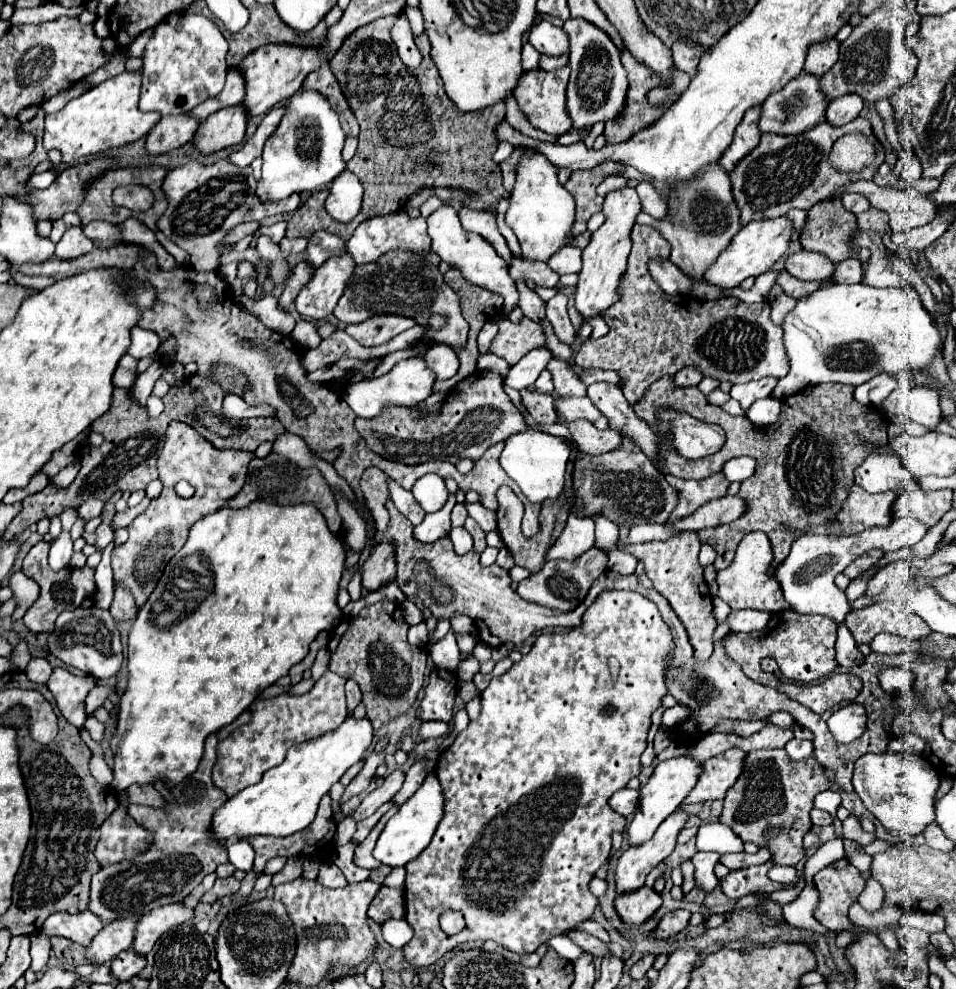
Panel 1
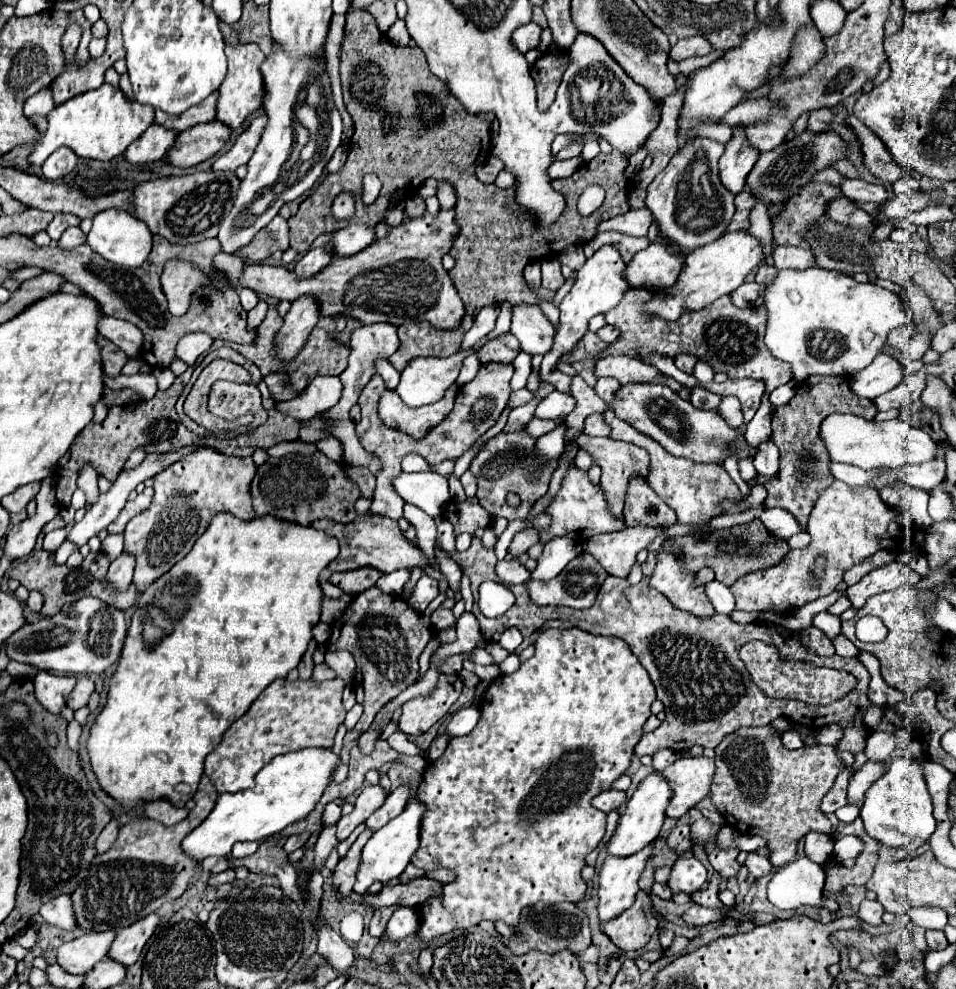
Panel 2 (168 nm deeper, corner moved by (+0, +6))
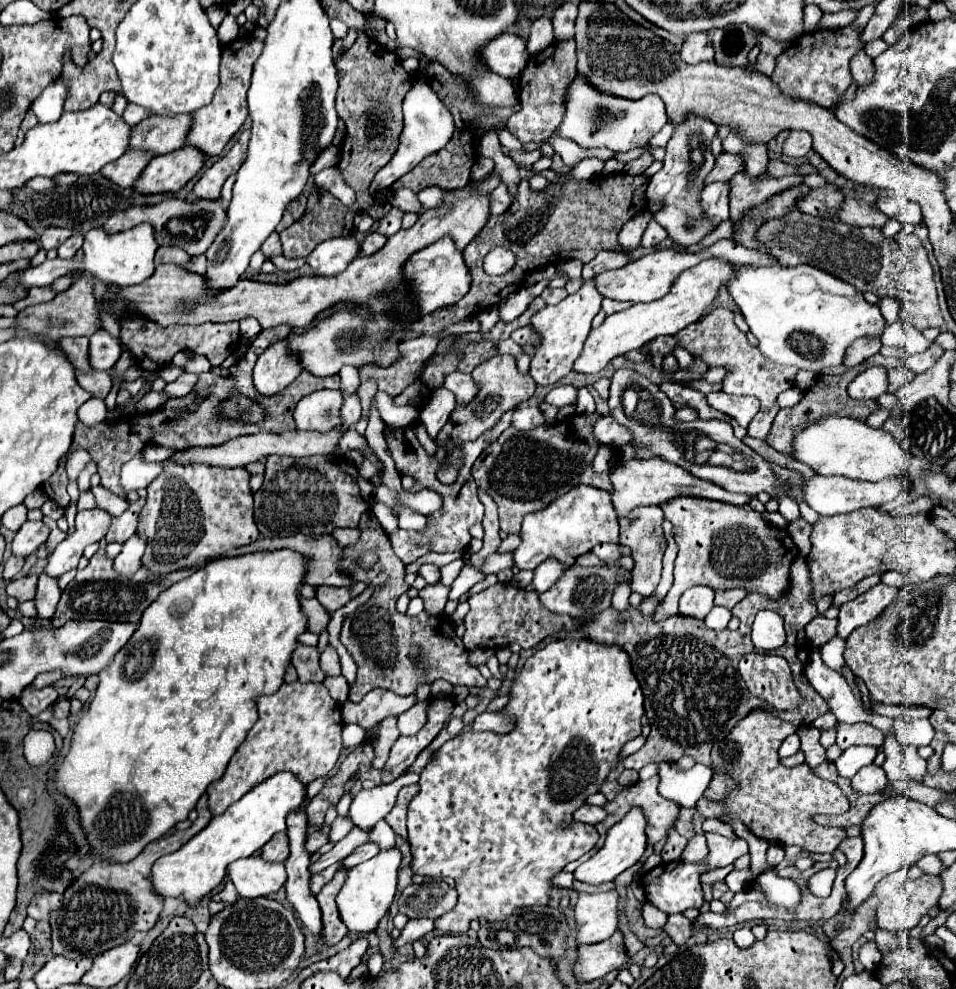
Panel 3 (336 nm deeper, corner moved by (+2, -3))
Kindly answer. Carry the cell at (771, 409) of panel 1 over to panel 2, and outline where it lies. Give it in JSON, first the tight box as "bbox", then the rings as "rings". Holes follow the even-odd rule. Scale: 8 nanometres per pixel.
{"bbox":[769,381,795,407],"rings":[[[789,381],[789,383],[781,385],[781,387],[777,387],[777,389],[769,395],[769,401],[771,401],[773,407],[781,407],[781,405],[789,403],[789,399],[791,399],[793,395],[795,395],[795,383]]]}

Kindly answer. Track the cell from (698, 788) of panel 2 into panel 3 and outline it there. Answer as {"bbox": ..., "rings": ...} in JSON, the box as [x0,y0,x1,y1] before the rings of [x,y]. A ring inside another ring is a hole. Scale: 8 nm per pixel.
{"bbox":[565,776,679,872],"rings":[[[653,776],[653,778],[649,778],[649,780],[645,780],[645,782],[635,782],[633,786],[627,786],[627,788],[623,788],[613,800],[609,800],[603,808],[605,808],[605,812],[607,812],[607,816],[605,816],[605,820],[603,822],[599,822],[599,824],[595,824],[595,828],[597,828],[597,832],[599,832],[599,842],[595,844],[595,847],[589,851],[589,854],[585,854],[583,858],[579,858],[577,862],[569,862],[567,866],[565,866],[565,872],[575,872],[575,868],[579,866],[579,864],[583,864],[589,856],[593,856],[596,854],[603,846],[607,832],[613,824],[617,824],[617,822],[621,822],[623,820],[623,816],[631,810],[631,808],[641,808],[643,810],[643,814],[645,814],[645,818],[647,818],[647,828],[645,828],[645,834],[647,834],[647,844],[657,844],[661,838],[665,838],[667,836],[667,830],[675,824],[675,818],[677,818],[677,814],[679,814],[679,806],[675,804],[675,802],[669,802],[669,800],[665,800],[665,798],[661,798],[661,794],[657,792],[657,784],[659,784],[659,778],[657,776]]]}

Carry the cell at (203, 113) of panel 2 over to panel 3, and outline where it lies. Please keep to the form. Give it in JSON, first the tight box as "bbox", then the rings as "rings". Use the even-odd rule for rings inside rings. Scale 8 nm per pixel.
{"bbox":[129,114,191,156],"rings":[[[181,114],[177,118],[149,116],[147,120],[133,126],[133,134],[129,136],[129,150],[143,150],[143,152],[149,152],[153,156],[169,154],[169,152],[173,152],[173,150],[177,150],[177,148],[181,148],[185,144],[189,126],[191,126],[191,116],[189,114]]]}

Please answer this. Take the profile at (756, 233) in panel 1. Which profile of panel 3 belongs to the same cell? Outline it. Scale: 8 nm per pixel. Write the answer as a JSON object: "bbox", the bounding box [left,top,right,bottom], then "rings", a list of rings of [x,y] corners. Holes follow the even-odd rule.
{"bbox":[573,258,733,374],"rings":[[[711,258],[693,268],[687,268],[681,276],[677,276],[673,282],[673,288],[663,298],[647,302],[647,304],[633,304],[629,310],[607,316],[607,320],[599,328],[591,330],[581,356],[573,364],[573,372],[597,374],[615,356],[627,354],[631,350],[639,350],[643,344],[651,342],[653,338],[657,338],[661,334],[677,334],[679,330],[687,328],[689,324],[701,320],[707,306],[711,306],[711,302],[715,300],[719,288],[723,288],[731,276],[733,276],[731,262]]]}

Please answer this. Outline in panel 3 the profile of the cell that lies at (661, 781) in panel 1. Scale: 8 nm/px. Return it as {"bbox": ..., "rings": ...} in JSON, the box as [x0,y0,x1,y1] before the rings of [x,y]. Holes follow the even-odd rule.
{"bbox":[575,810,645,886],"rings":[[[631,810],[619,824],[615,824],[609,832],[607,832],[607,840],[603,844],[603,848],[593,854],[587,862],[583,862],[575,872],[575,880],[579,882],[585,882],[585,884],[593,884],[593,886],[599,886],[603,882],[611,882],[615,880],[623,870],[631,868],[635,862],[639,862],[639,858],[643,856],[645,852],[645,816],[641,814],[641,810]]]}

